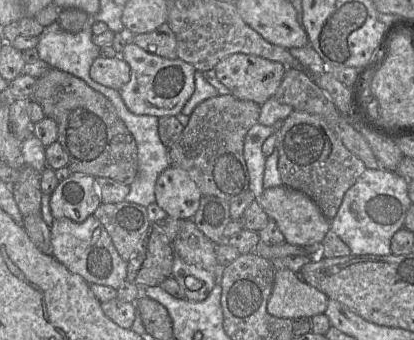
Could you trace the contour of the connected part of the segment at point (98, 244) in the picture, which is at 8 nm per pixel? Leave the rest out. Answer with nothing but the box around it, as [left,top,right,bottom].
[50,215,127,290]

